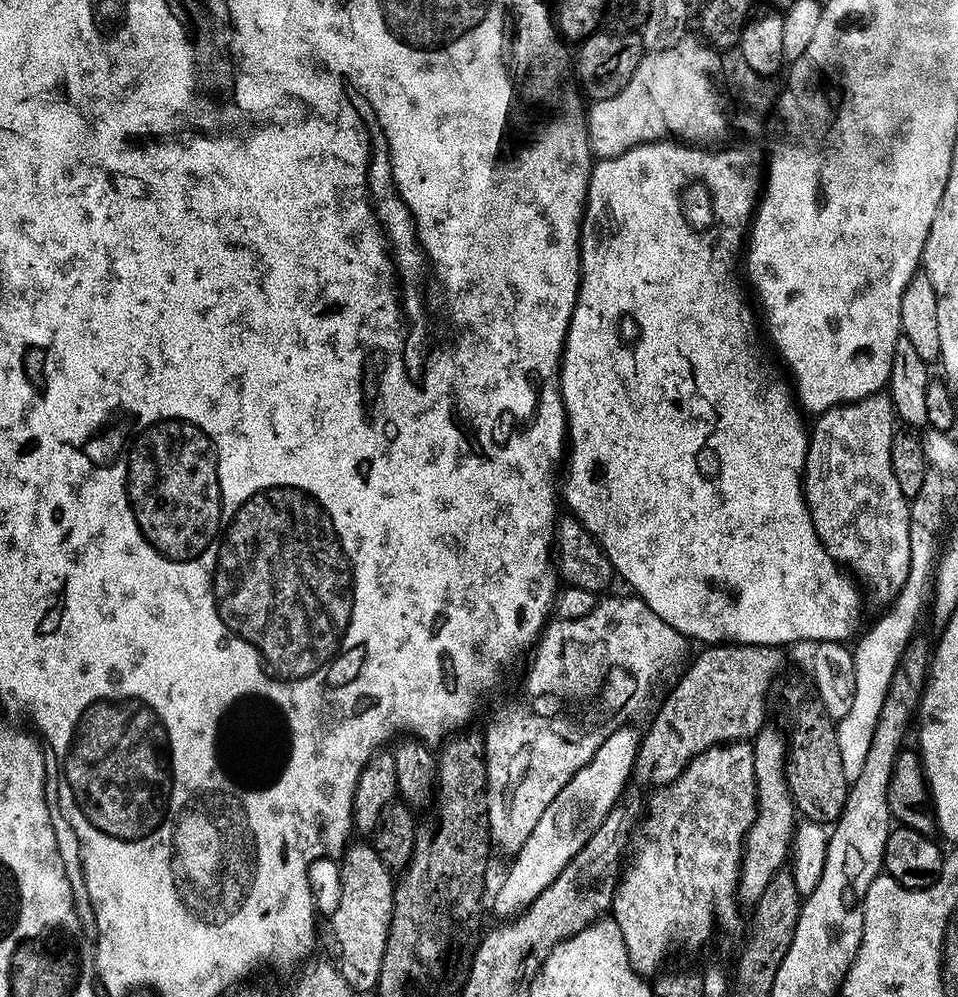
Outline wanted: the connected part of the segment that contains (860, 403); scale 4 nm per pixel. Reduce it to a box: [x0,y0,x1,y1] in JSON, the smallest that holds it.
[802,394,910,601]

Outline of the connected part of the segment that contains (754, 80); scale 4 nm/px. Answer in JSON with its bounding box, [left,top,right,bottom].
[586,39,774,160]

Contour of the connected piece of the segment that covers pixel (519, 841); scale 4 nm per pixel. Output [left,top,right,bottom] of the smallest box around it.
[484,594,688,852]

